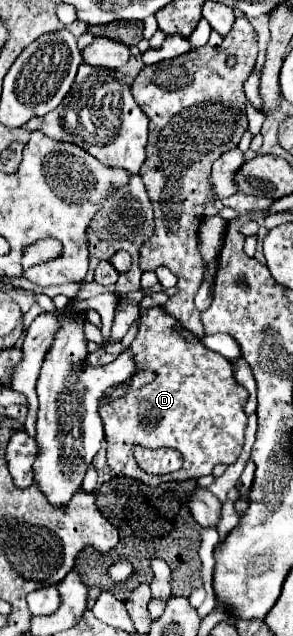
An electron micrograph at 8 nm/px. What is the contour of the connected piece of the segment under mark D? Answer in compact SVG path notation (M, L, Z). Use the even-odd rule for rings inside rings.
M162 307L140 309L138 319L140 325L130 343L130 351L136 359L136 371L152 371L154 381L140 389L128 389L130 379L126 379L104 393L100 417L104 421L108 443L108 467L118 477L132 477L140 483L160 485L210 475L218 463L234 463L244 445L244 429L248 423L244 403L248 401L248 391L236 383L232 363L206 349L200 339L186 331ZM150 433L152 449L172 447L182 453L184 465L180 471L156 477L138 467L132 447L148 445Z

